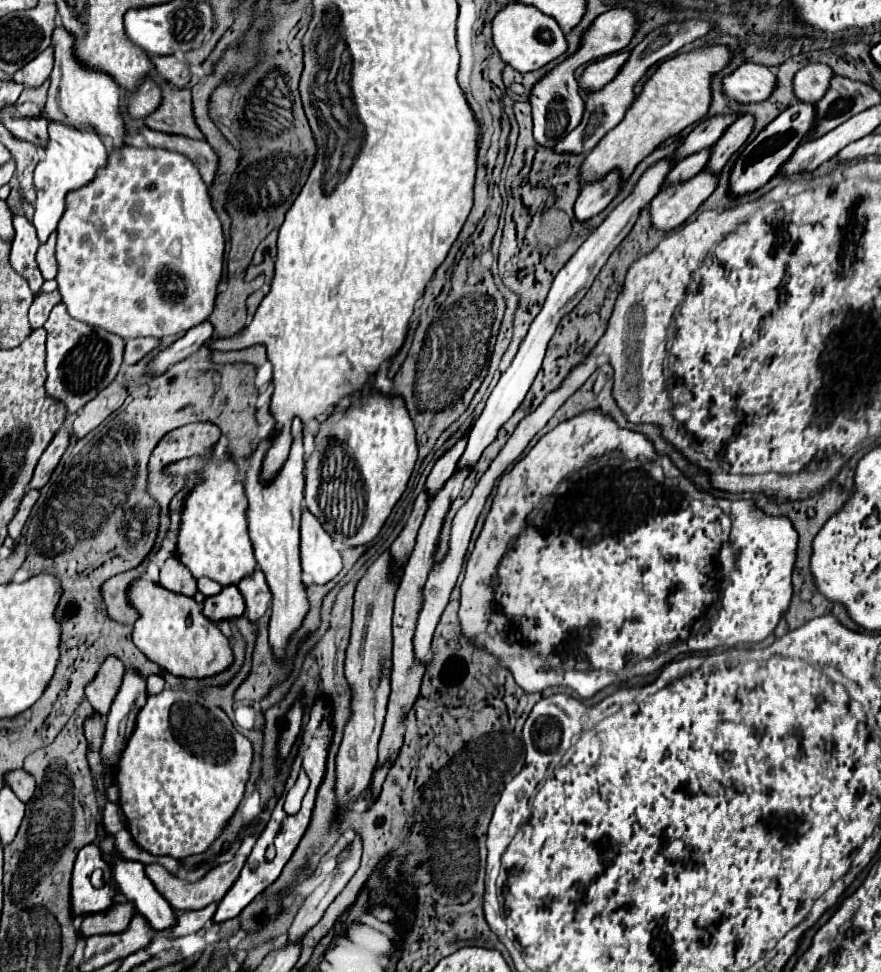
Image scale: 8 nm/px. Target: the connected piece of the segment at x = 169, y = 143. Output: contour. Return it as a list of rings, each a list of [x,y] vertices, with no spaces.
[[[146,126],[140,128],[140,136],[148,142],[148,146],[168,148],[168,150],[174,150],[174,152],[182,152],[200,170],[204,182],[208,186],[212,184],[214,172],[216,172],[216,166],[218,166],[218,156],[216,156],[216,152],[204,140],[192,140],[192,138],[180,136],[180,134],[154,132],[154,130],[146,128]]]

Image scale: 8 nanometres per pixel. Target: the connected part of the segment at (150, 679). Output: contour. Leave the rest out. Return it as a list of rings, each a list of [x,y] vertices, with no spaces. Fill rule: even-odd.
[[[153,674],[147,677],[147,692],[150,694],[158,694],[165,688],[165,680],[162,676]]]

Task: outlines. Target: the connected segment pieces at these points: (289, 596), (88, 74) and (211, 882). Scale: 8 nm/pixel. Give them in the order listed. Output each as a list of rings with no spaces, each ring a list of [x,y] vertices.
[[[292,420],[292,448],[284,462],[284,466],[278,470],[278,474],[270,482],[262,482],[262,464],[264,456],[270,448],[270,440],[260,442],[250,456],[246,458],[248,470],[244,476],[244,494],[248,500],[246,520],[248,520],[248,532],[254,546],[256,562],[260,570],[266,574],[266,582],[272,590],[272,614],[270,614],[270,644],[274,644],[274,656],[282,658],[286,642],[290,634],[302,624],[306,612],[308,612],[308,600],[306,590],[300,580],[300,510],[304,500],[304,448],[302,448],[302,420]]]
[[[62,26],[54,28],[52,50],[54,50],[54,70],[50,74],[48,100],[42,110],[42,116],[48,120],[58,120],[70,126],[92,126],[98,134],[114,138],[114,146],[124,144],[124,122],[118,116],[118,84],[114,78],[102,70],[86,66],[76,56],[76,36]]]
[[[246,838],[244,842],[242,842],[242,846],[240,846],[240,850],[234,854],[234,858],[230,860],[230,862],[226,862],[226,864],[222,864],[222,866],[216,866],[214,870],[210,870],[204,878],[200,878],[198,882],[188,882],[188,880],[180,880],[180,878],[176,878],[176,876],[172,876],[166,868],[162,868],[160,864],[146,864],[146,876],[152,880],[152,884],[158,888],[158,892],[162,894],[162,896],[166,896],[166,900],[170,902],[170,906],[172,908],[178,908],[178,910],[200,910],[200,908],[204,908],[206,904],[204,902],[220,902],[222,898],[224,898],[224,894],[230,890],[230,886],[236,882],[236,878],[240,876],[240,870],[242,870],[242,866],[244,866],[244,862],[246,862],[246,858],[248,858],[248,854],[250,854],[250,850],[252,850],[252,846],[254,846],[254,838]]]

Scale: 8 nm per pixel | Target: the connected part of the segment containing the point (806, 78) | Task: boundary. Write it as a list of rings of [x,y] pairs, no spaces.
[[[808,64],[794,76],[794,96],[798,102],[816,104],[826,88],[830,86],[830,78],[834,74],[824,64]]]

